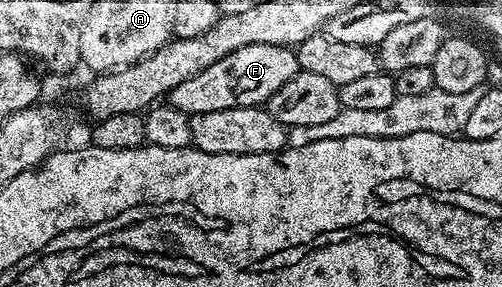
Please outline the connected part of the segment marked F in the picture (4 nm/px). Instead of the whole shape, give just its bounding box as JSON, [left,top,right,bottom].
[166,45,300,117]

